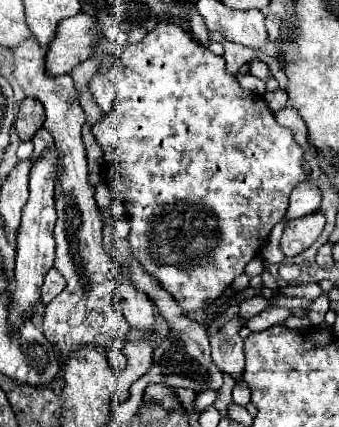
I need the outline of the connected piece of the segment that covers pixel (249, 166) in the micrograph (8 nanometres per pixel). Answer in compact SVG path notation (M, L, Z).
M159 23L147 37L137 43L137 45L125 45L121 53L121 63L119 67L109 71L111 81L117 87L115 95L115 105L107 117L103 117L101 123L93 125L93 135L97 143L103 147L103 162L106 167L116 167L121 175L123 191L121 199L127 211L127 221L129 221L129 245L133 257L139 261L139 265L153 275L161 287L173 295L173 299L179 303L183 309L201 309L205 305L211 305L231 283L235 277L239 277L245 269L245 265L259 255L263 245L269 239L271 229L285 217L287 207L289 207L289 193L293 185L299 181L307 179L307 173L303 169L303 149L293 141L293 135L287 127L277 125L273 111L267 107L261 95L245 91L237 79L225 69L225 59L209 51L207 47L199 45L193 41L189 31L183 31L177 25L171 23Z

